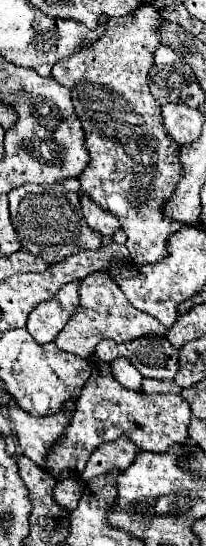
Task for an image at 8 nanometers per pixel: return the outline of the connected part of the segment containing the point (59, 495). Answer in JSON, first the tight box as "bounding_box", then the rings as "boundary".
{"bounding_box":[53,479,83,509],"boundary":[[[63,479],[63,481],[57,481],[55,489],[53,489],[53,497],[55,501],[63,507],[63,509],[75,509],[77,507],[77,501],[83,493],[83,485],[77,481],[77,479]]]}

